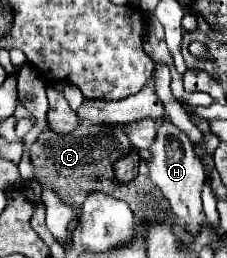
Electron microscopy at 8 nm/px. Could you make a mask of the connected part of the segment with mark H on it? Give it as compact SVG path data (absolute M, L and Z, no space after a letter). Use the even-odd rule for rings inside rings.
M162 121L156 141L150 149L154 153L154 161L150 163L150 177L152 177L154 185L170 201L170 209L174 211L178 223L182 223L190 235L198 235L204 225L200 193L202 193L202 187L206 181L206 175L204 175L202 163L196 159L196 155L192 151L192 141L170 121Z

